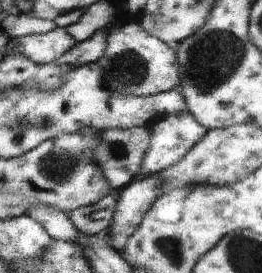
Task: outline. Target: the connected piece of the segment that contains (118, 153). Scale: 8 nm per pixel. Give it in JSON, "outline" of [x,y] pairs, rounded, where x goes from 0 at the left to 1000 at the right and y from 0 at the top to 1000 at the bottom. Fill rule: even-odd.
{"outline":[[[565,462],[489,473],[393,473],[374,484],[374,538],[363,593],[389,615],[424,689],[477,689],[523,637],[534,637],[542,586],[573,531]]]}

